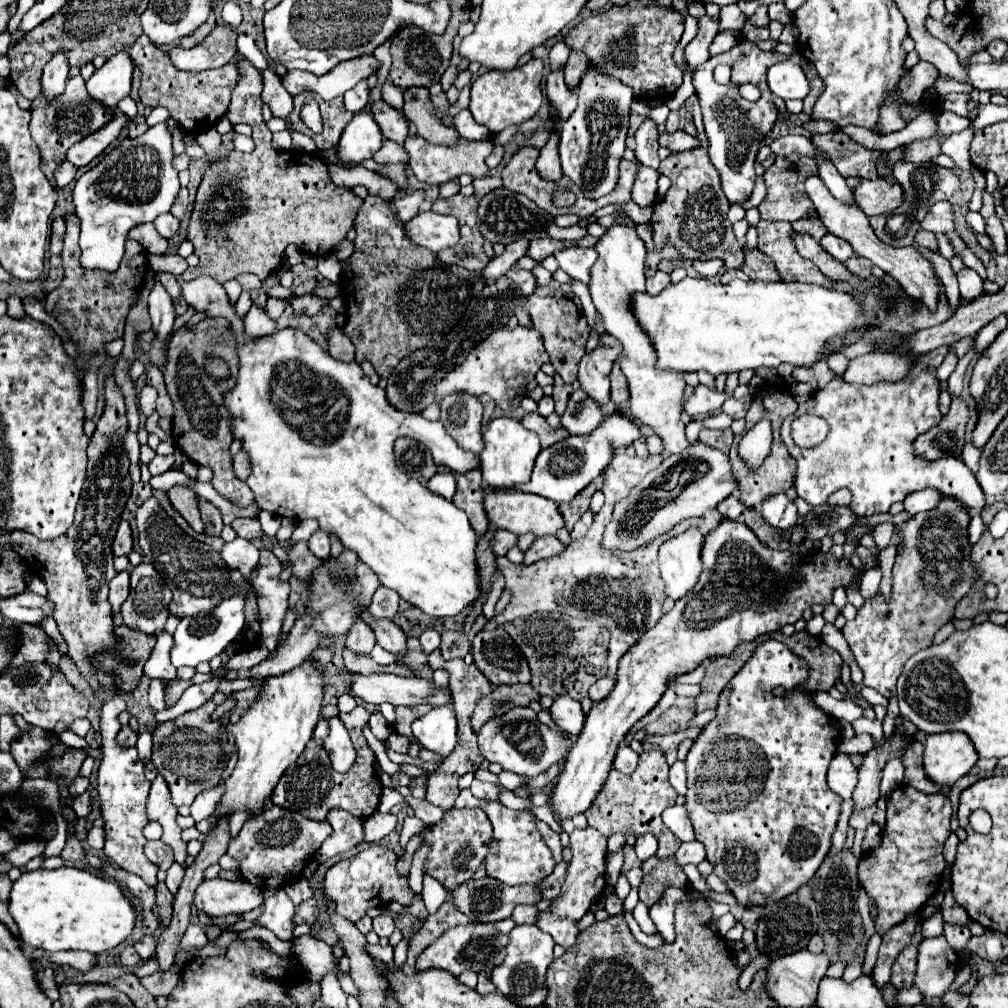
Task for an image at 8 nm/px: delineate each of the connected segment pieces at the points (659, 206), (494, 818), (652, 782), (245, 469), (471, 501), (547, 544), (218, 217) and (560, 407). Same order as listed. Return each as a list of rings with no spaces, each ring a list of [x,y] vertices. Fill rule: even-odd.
[[[706,148],[670,154],[660,162],[658,172],[668,176],[672,186],[666,196],[654,204],[650,226],[656,250],[660,250],[666,242],[672,242],[684,258],[722,258],[724,270],[740,268],[744,262],[744,250],[738,246],[732,224],[728,222],[726,214],[730,202],[722,192],[718,172],[714,164],[710,164]]]
[[[462,789],[460,796],[454,802],[454,808],[470,808],[470,810],[482,808],[490,816],[490,822],[494,826],[494,838],[490,844],[490,854],[486,856],[488,876],[492,876],[504,884],[516,886],[516,884],[534,884],[534,882],[546,878],[554,870],[556,862],[552,858],[550,848],[544,844],[542,836],[534,828],[532,812],[510,810],[498,800],[480,800],[480,798],[474,797],[469,789]]]
[[[652,748],[652,750],[644,750],[640,754],[640,766],[636,768],[636,772],[632,776],[626,776],[626,774],[618,772],[616,768],[612,768],[606,784],[598,792],[592,806],[584,812],[584,816],[588,818],[588,826],[596,828],[604,836],[612,836],[612,834],[620,832],[624,836],[634,834],[638,838],[646,832],[652,832],[658,840],[656,856],[670,858],[676,854],[676,850],[682,842],[668,830],[668,826],[662,822],[660,814],[664,808],[674,804],[676,796],[678,796],[676,790],[668,782],[668,762],[660,750]]]
[[[238,452],[238,454],[234,456],[232,468],[234,468],[234,474],[238,474],[240,480],[244,482],[244,480],[250,476],[250,460],[248,460],[248,456],[246,456],[244,452]]]
[[[478,468],[470,470],[466,474],[458,474],[458,472],[452,472],[452,474],[456,478],[456,494],[454,494],[452,502],[468,514],[476,536],[482,538],[490,526],[486,512],[482,508],[482,498],[484,498],[484,490],[480,484],[482,476],[480,476]]]
[[[540,536],[532,542],[532,546],[524,552],[524,562],[532,564],[534,560],[550,558],[554,554],[560,554],[564,550],[564,544],[556,540],[556,536]]]
[[[238,58],[238,68],[240,80],[232,92],[226,116],[232,124],[256,120],[252,126],[256,148],[250,154],[234,150],[206,168],[188,226],[188,240],[194,244],[200,264],[188,268],[182,280],[206,274],[222,284],[242,272],[252,272],[264,280],[278,270],[288,244],[296,244],[302,252],[316,256],[330,254],[346,238],[362,206],[362,198],[352,194],[350,188],[332,184],[324,160],[316,154],[298,150],[276,152],[270,146],[272,132],[262,120],[262,76],[246,58]],[[306,184],[314,186],[306,192]]]
[[[556,374],[554,376],[554,392],[552,392],[552,398],[556,402],[556,414],[560,416],[564,410],[566,410],[566,404],[570,400],[570,392],[572,392],[572,386],[564,384],[562,378]]]

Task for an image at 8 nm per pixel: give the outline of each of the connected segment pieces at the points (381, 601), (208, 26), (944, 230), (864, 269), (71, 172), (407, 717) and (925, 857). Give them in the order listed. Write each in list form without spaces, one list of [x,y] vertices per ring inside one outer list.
[[[380,586],[374,592],[374,600],[370,602],[372,616],[378,616],[378,618],[394,618],[396,612],[398,612],[398,600],[400,600],[398,594],[394,594],[392,590]]]
[[[212,10],[212,12],[210,12],[208,22],[206,22],[206,24],[202,24],[194,34],[182,38],[179,46],[182,46],[182,48],[193,48],[200,44],[200,42],[202,42],[202,40],[204,40],[204,38],[212,31],[214,24],[216,24],[216,10]]]
[[[938,202],[930,208],[930,212],[926,214],[926,218],[922,220],[922,228],[930,230],[930,232],[940,232],[940,234],[948,234],[954,232],[954,210],[950,206],[950,202]]]
[[[852,256],[844,265],[854,276],[862,276],[862,280],[870,274],[870,268],[872,268],[870,260],[860,258],[860,256]]]
[[[66,160],[66,162],[62,162],[62,164],[56,168],[56,172],[54,172],[56,184],[58,184],[60,188],[68,186],[68,184],[70,184],[70,182],[76,178],[76,172],[78,172],[78,168],[76,168],[74,164],[70,164],[68,160]]]
[[[420,704],[420,706],[396,706],[394,710],[396,710],[394,730],[396,730],[398,734],[408,736],[412,742],[418,742],[418,740],[414,740],[414,734],[412,734],[412,730],[410,730],[410,724],[412,724],[414,718],[418,718],[418,716],[422,716],[422,714],[426,714],[426,712],[430,712],[430,710],[432,710],[430,704],[424,704],[424,706],[422,706],[422,704]]]
[[[894,790],[888,796],[882,844],[876,850],[866,852],[858,864],[858,878],[880,908],[874,920],[878,934],[884,934],[908,914],[920,910],[938,890],[940,876],[946,868],[942,846],[950,834],[950,816],[952,804],[942,792],[922,794],[918,790]]]

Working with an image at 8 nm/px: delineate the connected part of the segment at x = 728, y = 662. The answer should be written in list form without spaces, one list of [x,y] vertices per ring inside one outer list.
[[[758,636],[758,640],[738,644],[738,648],[730,656],[720,656],[720,658],[702,662],[702,666],[706,668],[706,674],[704,674],[704,680],[700,682],[702,692],[696,696],[694,712],[704,712],[704,710],[716,706],[722,688],[732,680],[732,676],[738,672],[738,668],[742,668],[742,664],[750,658],[752,650],[756,648],[756,644],[762,640],[766,640],[766,638]]]

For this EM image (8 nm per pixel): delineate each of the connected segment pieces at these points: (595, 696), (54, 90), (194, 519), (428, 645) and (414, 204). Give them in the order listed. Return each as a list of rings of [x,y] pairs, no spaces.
[[[604,676],[604,678],[600,678],[596,684],[592,684],[588,696],[590,696],[590,700],[592,700],[594,704],[596,704],[596,702],[602,702],[602,698],[606,698],[606,696],[610,694],[610,688],[614,688],[614,678]]]
[[[62,52],[56,54],[42,70],[42,78],[40,78],[42,96],[46,96],[50,100],[50,98],[62,94],[66,80],[68,80],[68,70],[70,70],[70,66],[68,66],[66,56]]]
[[[174,486],[170,492],[170,502],[174,504],[174,508],[188,520],[188,524],[196,530],[196,532],[202,532],[204,524],[202,524],[202,518],[198,516],[198,502],[196,502],[196,496],[184,488],[184,486]]]
[[[426,630],[420,638],[420,644],[422,644],[422,650],[426,652],[426,654],[430,654],[432,650],[436,650],[438,646],[440,646],[440,632],[438,630]]]
[[[418,188],[410,194],[406,194],[404,198],[396,198],[394,206],[396,206],[396,216],[400,222],[408,222],[410,218],[414,218],[418,214],[420,204],[426,200],[426,192],[424,188]]]

